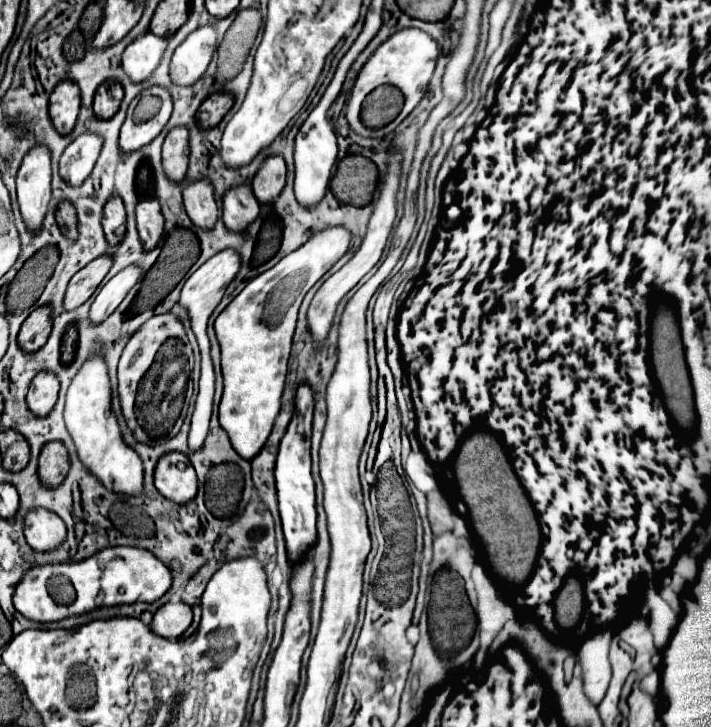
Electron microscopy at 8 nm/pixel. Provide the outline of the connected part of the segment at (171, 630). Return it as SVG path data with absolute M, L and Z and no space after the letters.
M168 602L164 604L156 614L150 624L150 628L164 638L178 638L188 626L192 624L192 608L184 602Z

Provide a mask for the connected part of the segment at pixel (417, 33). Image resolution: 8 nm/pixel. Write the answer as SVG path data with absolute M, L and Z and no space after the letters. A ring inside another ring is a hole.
M404 28L404 30L398 30L396 34L392 34L392 38L384 40L376 50L374 54L368 58L368 62L362 66L358 78L356 78L356 84L350 92L350 100L348 100L348 110L346 110L346 120L350 124L352 130L356 130L358 134L362 136L376 136L380 138L382 134L386 134L388 130L394 128L394 124L398 126L398 122L402 118L406 118L414 108L416 104L422 100L422 96L426 94L426 88L428 88L428 82L432 78L432 72L434 72L434 66L436 66L436 58L440 54L440 48L436 44L436 40L432 36L428 36L426 32L418 30L418 28ZM380 84L392 84L396 88L400 88L404 92L404 108L400 112L400 116L396 118L396 122L384 130L370 130L362 124L360 120L360 108L362 108L362 102L364 98Z

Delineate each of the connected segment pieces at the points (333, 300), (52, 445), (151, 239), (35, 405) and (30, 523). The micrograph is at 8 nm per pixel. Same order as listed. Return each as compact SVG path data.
M392 150L390 152L390 160L388 160L388 170L386 170L386 176L384 176L384 182L380 186L380 196L374 204L374 212L372 212L372 218L370 218L370 224L368 224L368 232L362 240L362 246L360 250L352 256L352 260L348 264L344 264L336 274L332 274L318 290L318 294L314 296L312 304L310 304L310 310L308 310L308 324L310 324L310 330L312 330L312 336L316 342L322 342L326 336L328 336L328 330L332 326L332 318L334 318L334 312L338 308L338 302L346 296L346 292L350 292L376 264L378 260L382 258L382 252L386 248L386 242L388 242L388 236L392 234L392 228L394 228L394 222L396 222L396 192L398 192L398 186L400 186L400 174L402 174L402 150Z
M48 442L40 452L40 466L38 474L42 484L56 486L60 484L70 470L70 458L68 450L62 442Z
M142 198L136 206L136 222L144 250L152 250L164 234L164 216L156 198Z
M52 372L36 374L36 378L32 380L30 390L28 390L30 410L38 416L46 416L56 404L58 390L60 390L60 380Z
M36 508L24 516L24 536L34 550L46 552L58 548L64 542L66 526L58 514Z

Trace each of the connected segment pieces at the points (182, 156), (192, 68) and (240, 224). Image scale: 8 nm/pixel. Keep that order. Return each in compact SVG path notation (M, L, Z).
M188 128L172 130L162 146L162 164L170 180L182 182L188 168L188 154L190 154Z
M206 24L196 28L174 52L170 64L170 78L174 84L192 86L208 68L216 50L216 28Z
M250 184L234 186L232 190L228 190L228 194L224 194L222 218L228 230L242 232L248 224L256 220L258 212L260 212L260 202L252 194Z

